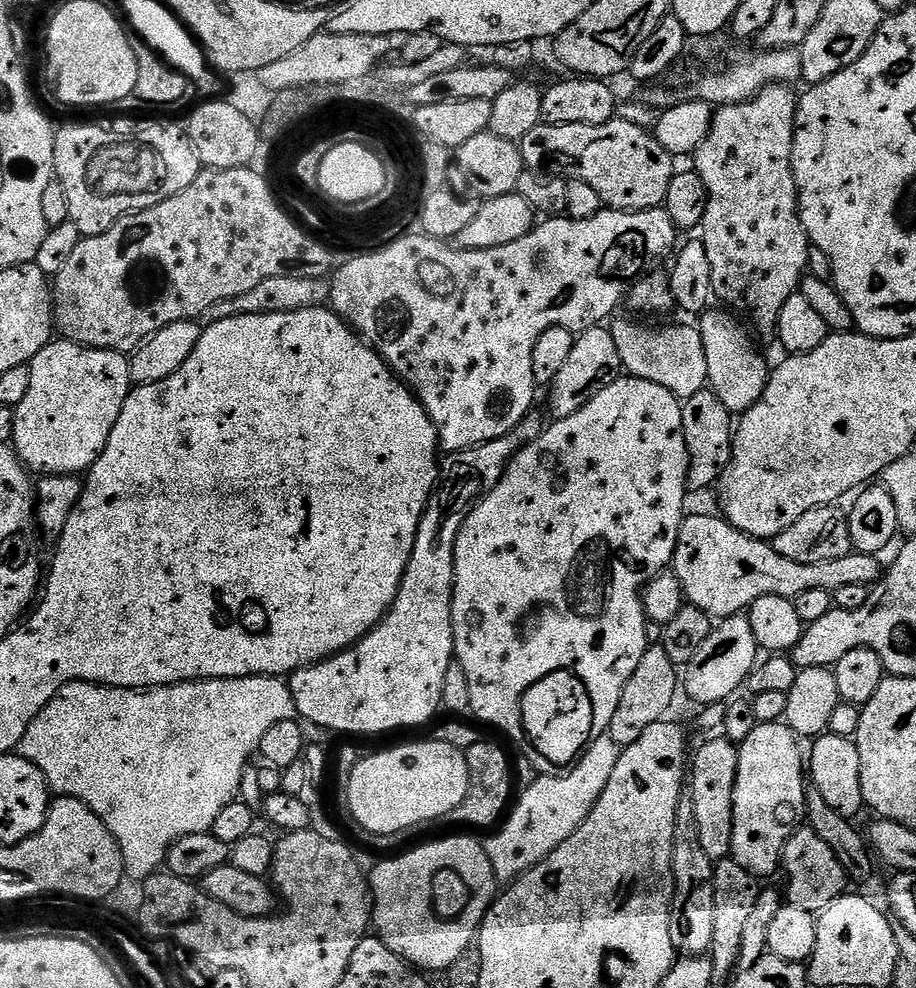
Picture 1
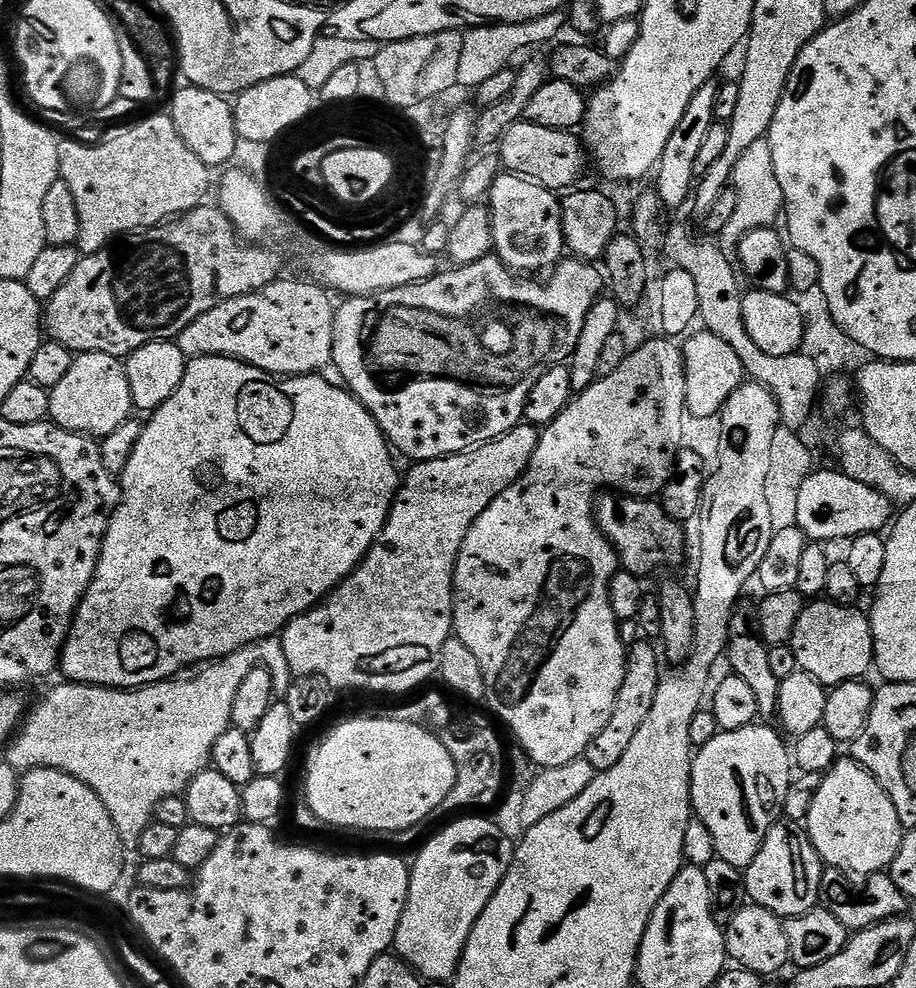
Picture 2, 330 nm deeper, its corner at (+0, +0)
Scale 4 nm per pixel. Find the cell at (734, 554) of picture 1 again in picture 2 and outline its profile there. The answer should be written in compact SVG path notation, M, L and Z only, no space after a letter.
M600 494L594 501L594 515L601 534L615 548L619 567L623 571L647 578L655 574L656 568L660 572L668 572L683 562L685 529L671 520L655 499Z

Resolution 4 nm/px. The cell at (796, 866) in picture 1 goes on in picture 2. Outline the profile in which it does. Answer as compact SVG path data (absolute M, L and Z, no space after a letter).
M778 822L766 834L754 862L743 869L744 891L751 903L770 910L781 918L805 916L817 907L820 898L822 861L803 827Z

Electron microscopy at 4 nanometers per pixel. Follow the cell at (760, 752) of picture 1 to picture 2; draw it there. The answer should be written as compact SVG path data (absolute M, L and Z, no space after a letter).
M755 722L733 732L719 731L692 757L695 819L710 830L717 857L741 870L754 862L766 834L781 819L786 790L790 790L794 779L789 745L784 745L785 737L773 728L767 723Z

